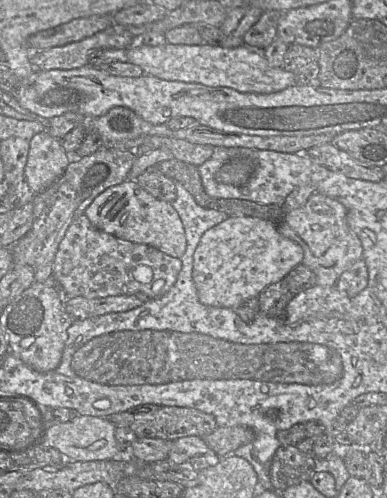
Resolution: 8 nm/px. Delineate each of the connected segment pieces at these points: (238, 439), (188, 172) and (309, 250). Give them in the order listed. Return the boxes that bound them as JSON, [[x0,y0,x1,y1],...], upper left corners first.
[[202,425,255,457],[147,159,215,209],[277,192,362,286]]

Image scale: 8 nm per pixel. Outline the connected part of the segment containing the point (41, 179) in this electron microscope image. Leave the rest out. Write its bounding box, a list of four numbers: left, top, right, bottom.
[24,131,71,196]

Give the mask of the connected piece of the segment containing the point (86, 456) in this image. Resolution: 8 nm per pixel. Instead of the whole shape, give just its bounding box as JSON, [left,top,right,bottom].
[42,415,120,461]

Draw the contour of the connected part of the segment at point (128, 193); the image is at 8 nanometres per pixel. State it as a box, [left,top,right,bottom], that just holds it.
[84,179,186,260]

